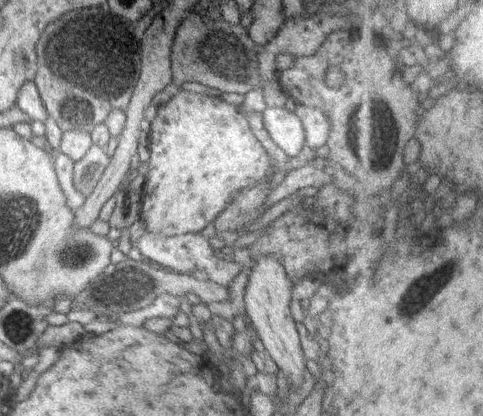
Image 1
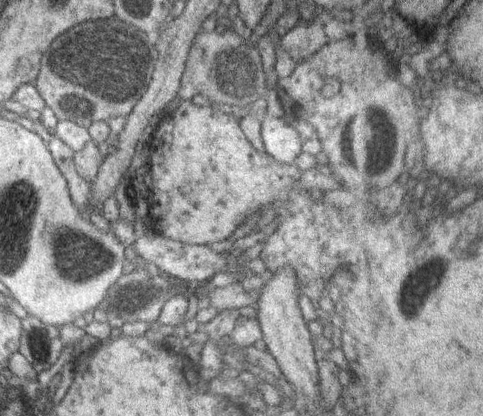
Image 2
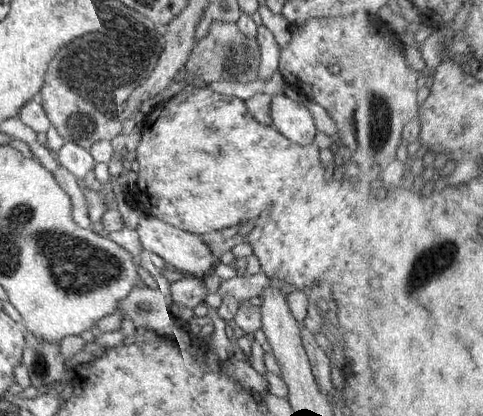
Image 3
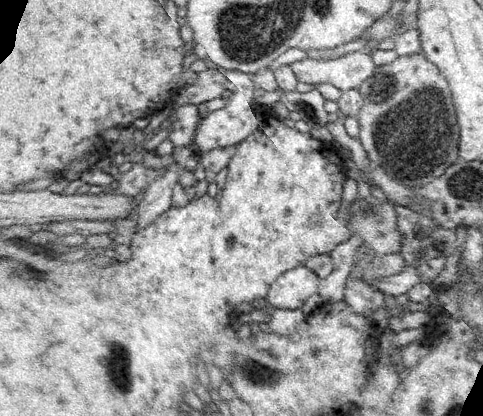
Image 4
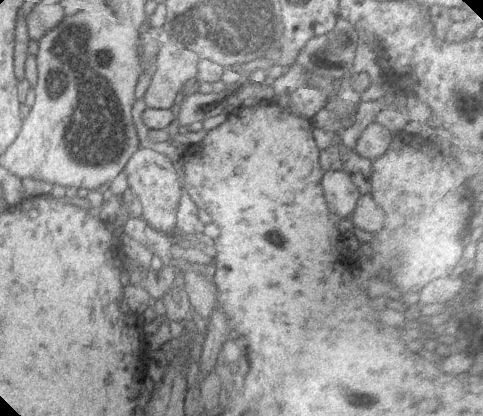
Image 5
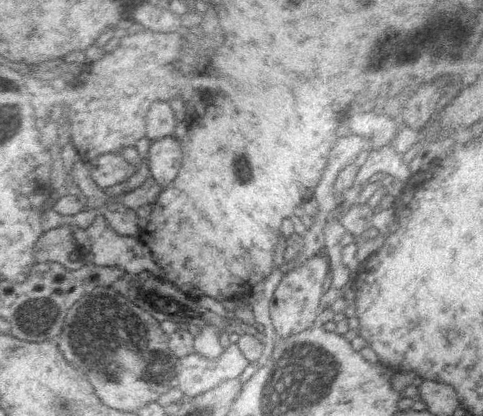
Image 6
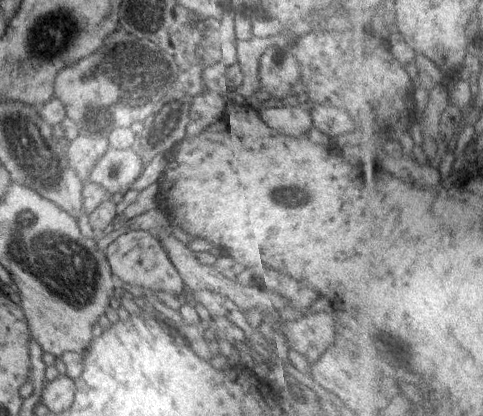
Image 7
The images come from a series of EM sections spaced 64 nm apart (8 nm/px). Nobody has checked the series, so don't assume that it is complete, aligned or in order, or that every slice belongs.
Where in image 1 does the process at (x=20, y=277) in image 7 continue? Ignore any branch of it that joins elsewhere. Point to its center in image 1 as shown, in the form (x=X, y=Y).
(x=17, y=225)

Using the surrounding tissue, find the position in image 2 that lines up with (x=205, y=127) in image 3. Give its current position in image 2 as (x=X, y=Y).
(x=210, y=147)

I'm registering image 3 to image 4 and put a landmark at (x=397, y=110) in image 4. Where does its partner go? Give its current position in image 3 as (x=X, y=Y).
(x=98, y=102)

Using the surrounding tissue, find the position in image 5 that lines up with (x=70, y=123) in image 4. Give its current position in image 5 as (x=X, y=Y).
(x=94, y=344)

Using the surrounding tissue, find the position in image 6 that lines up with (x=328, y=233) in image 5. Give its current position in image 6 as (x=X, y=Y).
(x=203, y=136)

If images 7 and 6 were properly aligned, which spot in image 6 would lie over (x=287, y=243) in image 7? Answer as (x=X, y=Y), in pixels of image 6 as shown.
(x=290, y=163)

